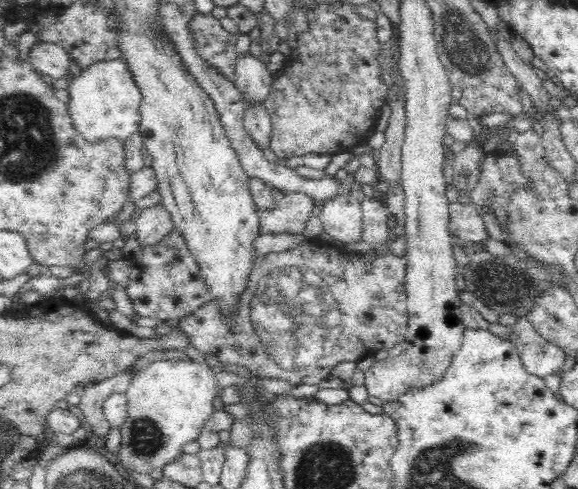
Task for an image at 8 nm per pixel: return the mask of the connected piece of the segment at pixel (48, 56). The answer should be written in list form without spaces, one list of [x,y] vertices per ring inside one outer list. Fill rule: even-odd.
[[[36,42],[28,51],[27,60],[42,75],[66,79],[71,57],[62,46],[52,42]]]

